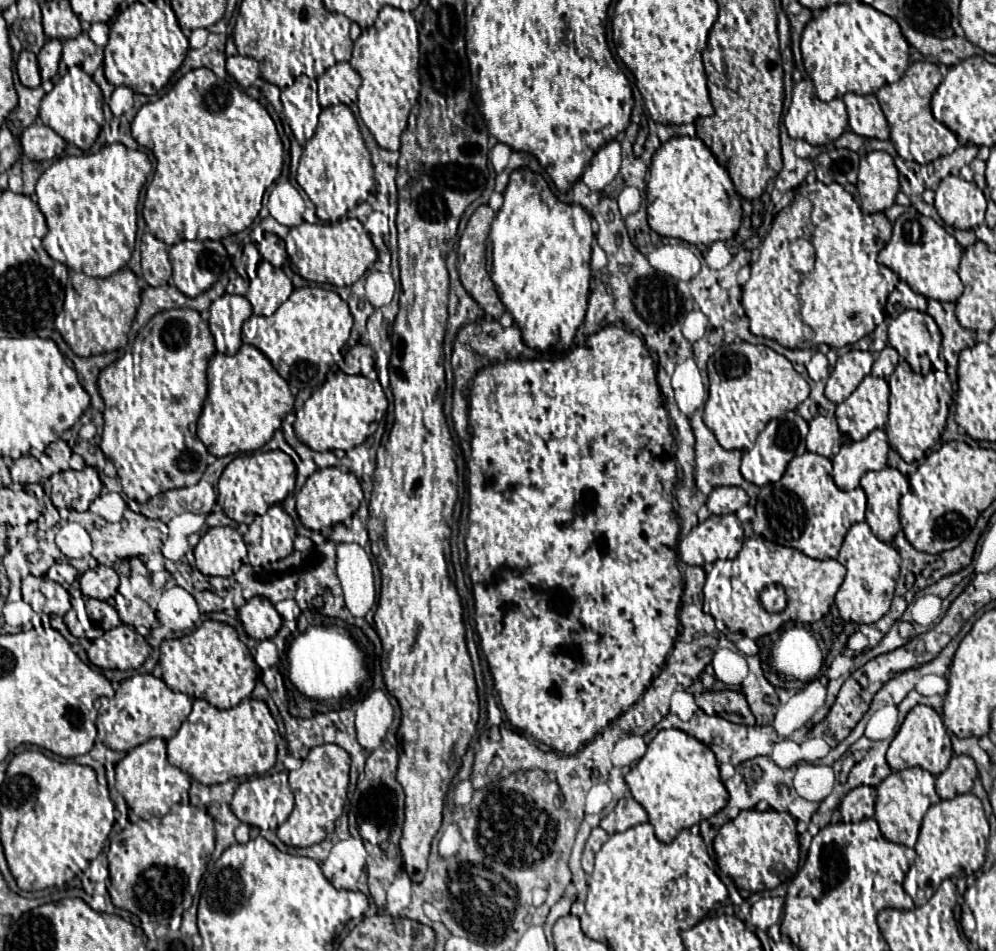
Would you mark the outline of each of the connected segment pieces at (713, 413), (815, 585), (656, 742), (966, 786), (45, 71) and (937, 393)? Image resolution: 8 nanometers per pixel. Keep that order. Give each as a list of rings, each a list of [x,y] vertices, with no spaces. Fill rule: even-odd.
[[[735,338],[735,342],[731,342],[729,346],[721,346],[709,358],[707,374],[709,374],[709,393],[703,410],[703,422],[713,430],[717,442],[725,450],[743,450],[743,448],[749,450],[757,434],[767,426],[769,420],[781,416],[783,412],[795,410],[809,396],[809,384],[785,356],[773,352],[763,344],[743,342],[741,338]]]
[[[761,536],[743,542],[741,552],[733,560],[718,560],[707,574],[703,586],[703,611],[721,620],[731,632],[741,632],[747,638],[761,638],[775,632],[785,620],[815,622],[829,612],[835,592],[845,578],[845,568],[837,560],[815,560],[799,550],[773,544]],[[769,584],[785,586],[787,608],[771,614],[761,602],[759,594]]]
[[[661,730],[647,746],[647,754],[627,772],[625,782],[633,798],[649,814],[657,840],[669,844],[683,828],[707,820],[729,800],[729,792],[719,778],[719,764],[711,748],[683,730]]]
[[[953,756],[949,762],[949,768],[937,776],[935,788],[937,794],[945,798],[955,798],[959,794],[967,794],[973,788],[973,782],[977,778],[977,768],[971,756]]]
[[[49,40],[41,48],[37,60],[39,60],[39,70],[41,70],[43,82],[49,82],[57,74],[57,66],[59,66],[59,60],[61,60],[61,42]]]
[[[901,360],[895,368],[893,376],[888,379],[890,389],[889,414],[885,432],[889,438],[889,446],[899,452],[899,456],[907,463],[925,461],[923,452],[931,450],[945,428],[949,408],[953,402],[953,387],[946,371],[931,371],[926,375],[915,374],[911,366]]]

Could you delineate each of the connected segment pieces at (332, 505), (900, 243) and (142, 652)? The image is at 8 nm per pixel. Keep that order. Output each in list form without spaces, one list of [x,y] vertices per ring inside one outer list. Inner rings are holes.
[[[323,468],[307,478],[305,486],[295,498],[301,524],[309,530],[321,530],[323,526],[333,526],[351,518],[363,500],[363,490],[351,472],[343,472],[339,468]]]
[[[909,206],[893,224],[893,236],[887,246],[879,252],[878,262],[891,268],[903,282],[907,282],[913,292],[921,292],[925,298],[933,298],[939,302],[955,302],[963,292],[963,282],[959,280],[959,260],[963,256],[963,248],[955,240],[955,236],[947,234],[943,226],[939,226],[933,218],[919,214],[913,206]]]
[[[121,624],[106,631],[101,638],[91,642],[87,650],[89,662],[101,670],[137,670],[149,656],[151,646],[147,640],[137,634],[131,626]]]

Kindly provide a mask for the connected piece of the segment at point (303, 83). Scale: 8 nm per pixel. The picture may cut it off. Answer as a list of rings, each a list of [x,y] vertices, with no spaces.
[[[301,75],[292,86],[281,92],[280,99],[292,133],[303,146],[315,133],[322,111],[318,102],[317,81]]]

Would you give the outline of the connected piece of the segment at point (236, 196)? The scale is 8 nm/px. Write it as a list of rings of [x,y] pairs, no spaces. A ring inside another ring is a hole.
[[[199,68],[199,70],[191,70],[187,72],[173,88],[171,92],[167,92],[165,96],[161,96],[157,102],[149,102],[145,106],[141,106],[141,110],[137,112],[135,120],[131,122],[131,132],[133,132],[133,138],[149,148],[157,160],[157,166],[155,166],[155,176],[153,180],[147,186],[145,199],[143,202],[142,215],[146,222],[146,225],[149,226],[149,230],[159,238],[163,240],[167,246],[173,246],[177,242],[177,236],[179,238],[185,238],[185,240],[223,240],[231,234],[237,234],[241,230],[245,230],[259,214],[261,210],[261,198],[267,190],[267,186],[271,186],[279,174],[281,174],[281,166],[283,166],[284,160],[284,147],[281,144],[281,138],[277,134],[277,128],[275,128],[275,122],[271,120],[271,116],[267,114],[267,110],[257,102],[253,100],[251,96],[247,96],[245,92],[241,92],[239,88],[231,86],[229,82],[217,78],[211,70],[207,68]]]

